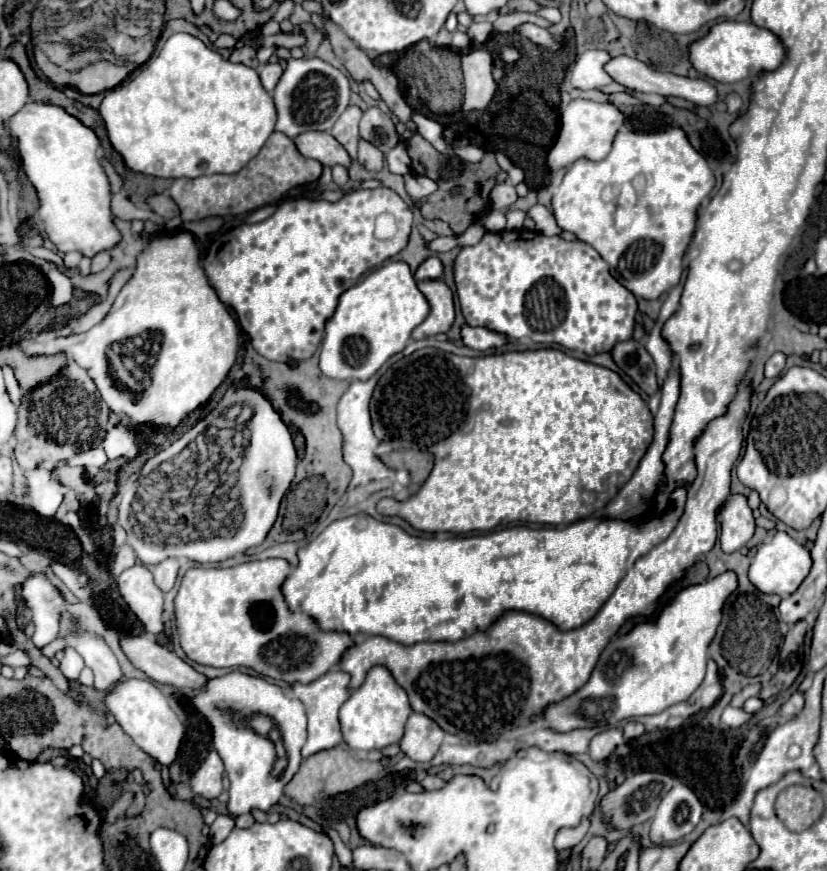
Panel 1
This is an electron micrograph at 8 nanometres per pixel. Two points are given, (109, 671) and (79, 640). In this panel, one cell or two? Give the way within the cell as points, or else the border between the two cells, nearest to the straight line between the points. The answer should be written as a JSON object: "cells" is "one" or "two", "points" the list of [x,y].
{"cells":"one","points":[[98,653]]}

